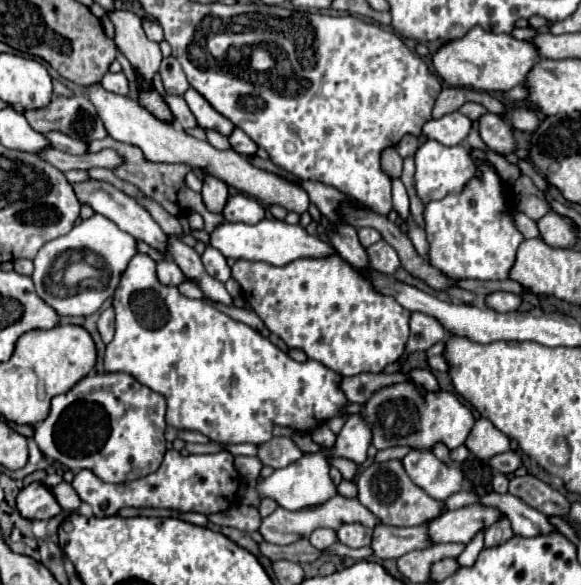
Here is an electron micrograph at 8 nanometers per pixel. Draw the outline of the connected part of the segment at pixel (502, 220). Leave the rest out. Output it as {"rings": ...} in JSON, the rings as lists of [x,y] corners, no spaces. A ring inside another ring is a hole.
{"rings":[[[480,161],[476,163],[482,171],[482,179],[472,179],[462,193],[448,195],[424,207],[430,263],[452,279],[506,279],[524,237],[510,217],[512,203],[508,187],[504,187],[498,173]]]}

